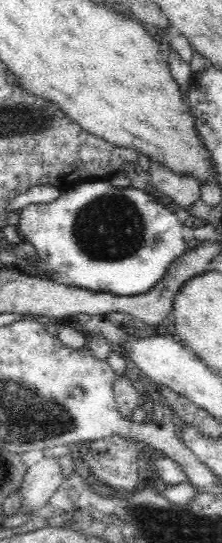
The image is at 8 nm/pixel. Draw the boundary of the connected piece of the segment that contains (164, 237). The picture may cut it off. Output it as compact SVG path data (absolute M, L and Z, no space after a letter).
M92 179L85 180L82 183L79 182L72 188L66 191L63 190L53 202L49 204L29 204L23 207L22 211L21 220L19 220L19 230L21 230L22 240L26 240L26 242L30 242L34 246L38 258L45 263L44 267L53 273L59 272L59 274L65 274L79 288L86 288L95 292L110 292L111 294L117 294L117 296L135 296L135 294L147 292L147 290L151 290L163 278L170 264L186 251L185 241L183 240L183 223L178 220L178 216L169 211L153 195L131 186L116 188L109 183L108 179Z

